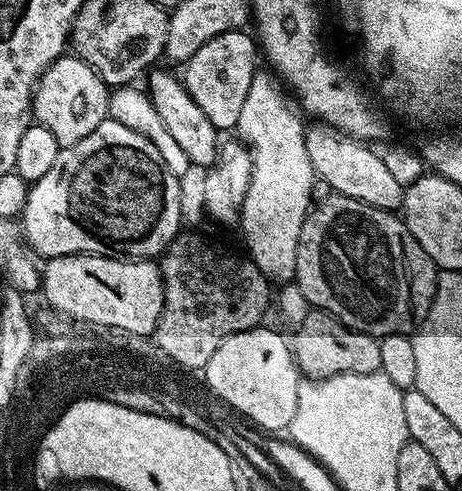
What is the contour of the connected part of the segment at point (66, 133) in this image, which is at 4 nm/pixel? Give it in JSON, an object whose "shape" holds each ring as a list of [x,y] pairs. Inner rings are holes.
{"shape":[[[63,53],[42,74],[38,86],[34,88],[32,115],[40,125],[44,125],[44,129],[49,129],[52,132],[52,137],[56,137],[59,148],[71,147],[76,145],[76,141],[84,141],[84,137],[88,137],[88,133],[92,133],[92,129],[96,129],[96,125],[100,125],[108,118],[110,113],[110,92],[111,88],[108,84],[83,59],[78,58],[73,53]]]}

